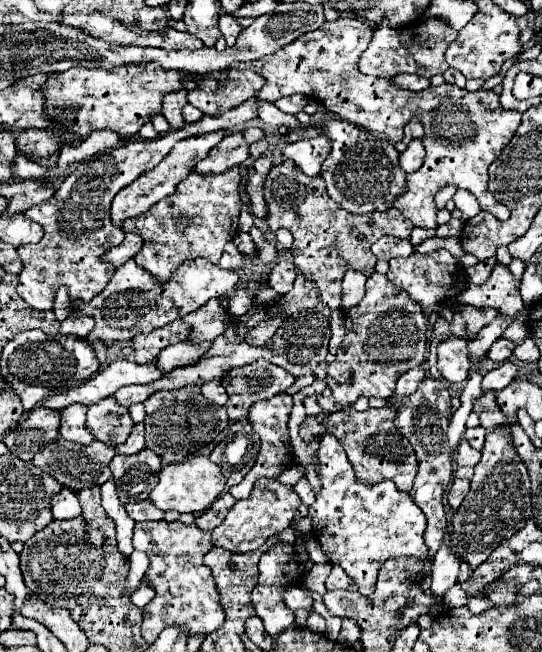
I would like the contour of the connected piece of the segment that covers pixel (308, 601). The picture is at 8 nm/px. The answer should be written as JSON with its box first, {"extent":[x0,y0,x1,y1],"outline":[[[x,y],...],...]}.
{"extent":[283,587,313,611],"outline":[[[289,587],[285,593],[283,593],[283,603],[297,611],[297,609],[311,609],[313,607],[313,599],[309,595],[309,591],[305,587]]]}

